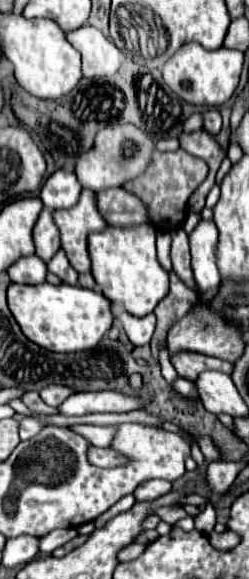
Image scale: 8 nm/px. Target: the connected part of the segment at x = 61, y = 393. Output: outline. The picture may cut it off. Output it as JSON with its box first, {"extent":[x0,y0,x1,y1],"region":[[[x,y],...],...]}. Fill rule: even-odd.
{"extent":[39,384,77,407],"region":[[[50,384],[43,388],[39,394],[47,405],[58,407],[63,400],[67,400],[75,392],[77,391],[73,388],[65,388],[65,386],[59,386],[59,384]]]}

